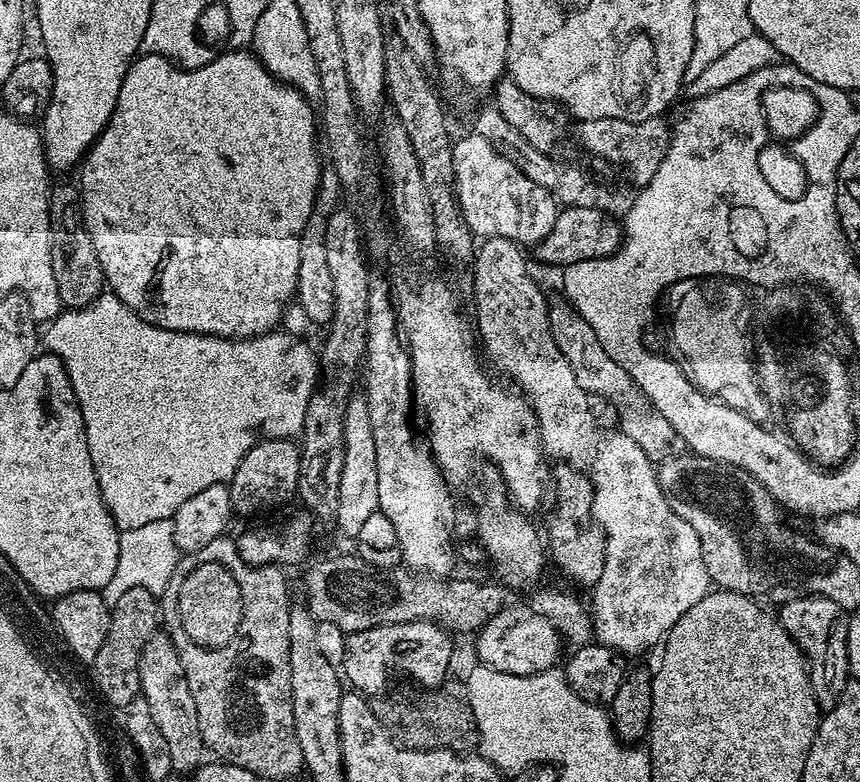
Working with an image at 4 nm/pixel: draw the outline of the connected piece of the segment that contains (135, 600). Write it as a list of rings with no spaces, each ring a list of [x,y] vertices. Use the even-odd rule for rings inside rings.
[[[135,588],[126,590],[126,594],[118,598],[118,602],[111,604],[110,611],[110,630],[106,634],[106,642],[102,642],[102,650],[98,650],[91,662],[90,671],[97,690],[116,707],[116,710],[123,710],[133,698],[140,695],[138,662],[142,646],[146,646],[153,632],[157,631],[162,608],[158,597],[150,594],[150,590]]]

